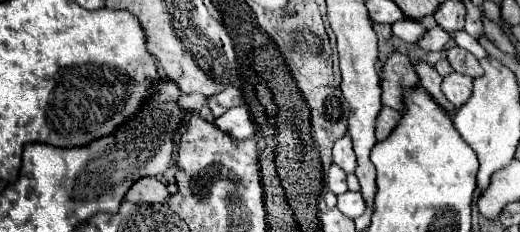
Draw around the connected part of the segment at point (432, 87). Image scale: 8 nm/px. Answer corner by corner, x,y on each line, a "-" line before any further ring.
418,61
416,65
414,65
414,69
416,69
416,73
418,73
418,79
420,79
420,85
446,109
446,113
448,115
452,115
454,113
454,107
446,101
446,97
442,95
442,91
440,91
440,83
442,83
442,77
436,73
436,69
432,67
432,65
428,65
426,61

